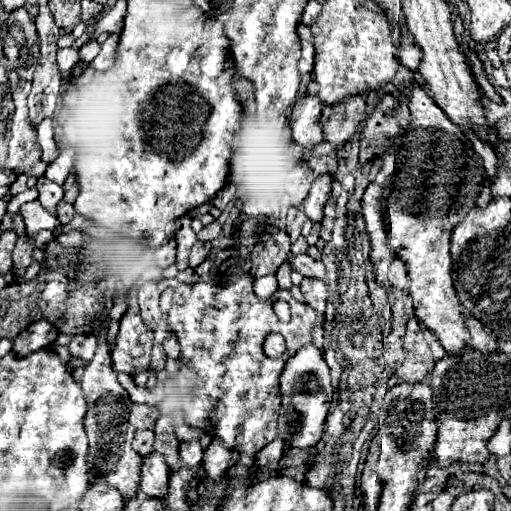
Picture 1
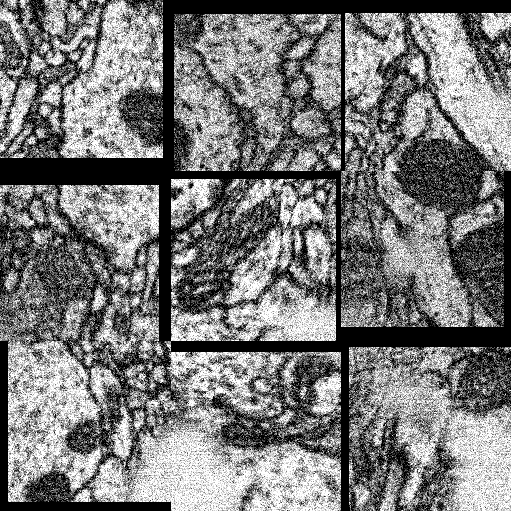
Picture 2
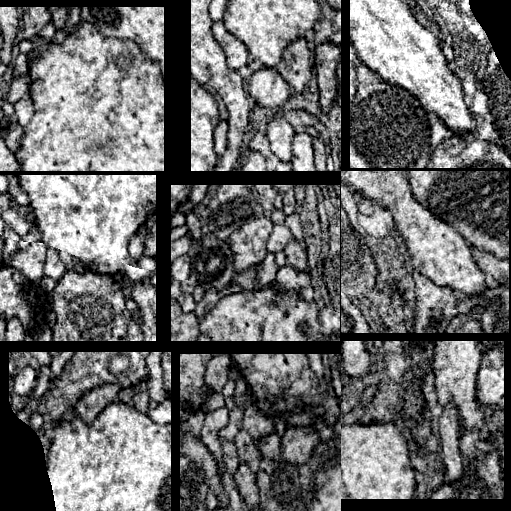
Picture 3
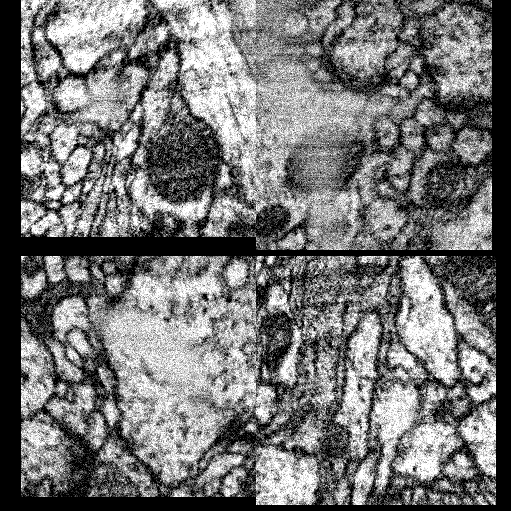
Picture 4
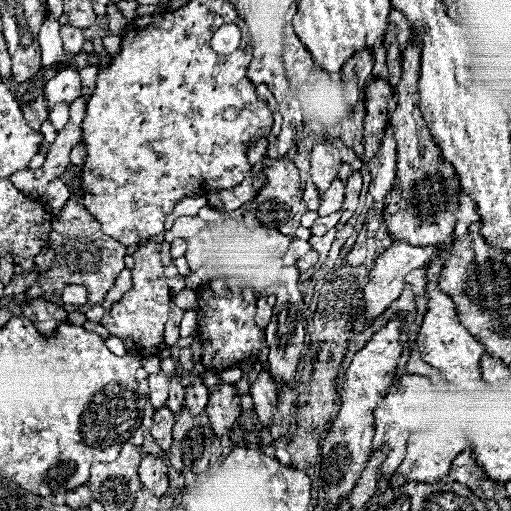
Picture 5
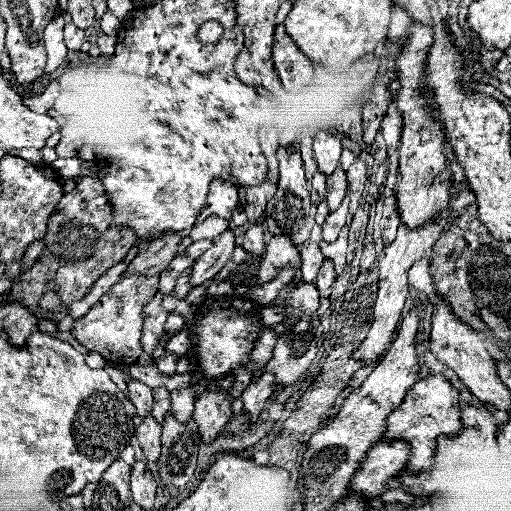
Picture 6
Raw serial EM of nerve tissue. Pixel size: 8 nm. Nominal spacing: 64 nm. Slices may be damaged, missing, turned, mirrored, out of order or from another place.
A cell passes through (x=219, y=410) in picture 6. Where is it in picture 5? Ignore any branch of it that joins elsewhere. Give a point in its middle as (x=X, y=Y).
(x=225, y=406)

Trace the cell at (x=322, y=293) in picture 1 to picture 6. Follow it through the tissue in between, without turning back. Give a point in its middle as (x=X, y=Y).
(x=326, y=278)

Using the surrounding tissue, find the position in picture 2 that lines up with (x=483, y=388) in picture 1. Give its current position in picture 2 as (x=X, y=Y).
(x=499, y=381)

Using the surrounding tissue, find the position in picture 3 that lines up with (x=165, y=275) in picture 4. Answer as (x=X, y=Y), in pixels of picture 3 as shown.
(x=58, y=84)

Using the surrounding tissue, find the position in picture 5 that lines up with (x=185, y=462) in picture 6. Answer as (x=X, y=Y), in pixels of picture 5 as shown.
(x=199, y=447)

